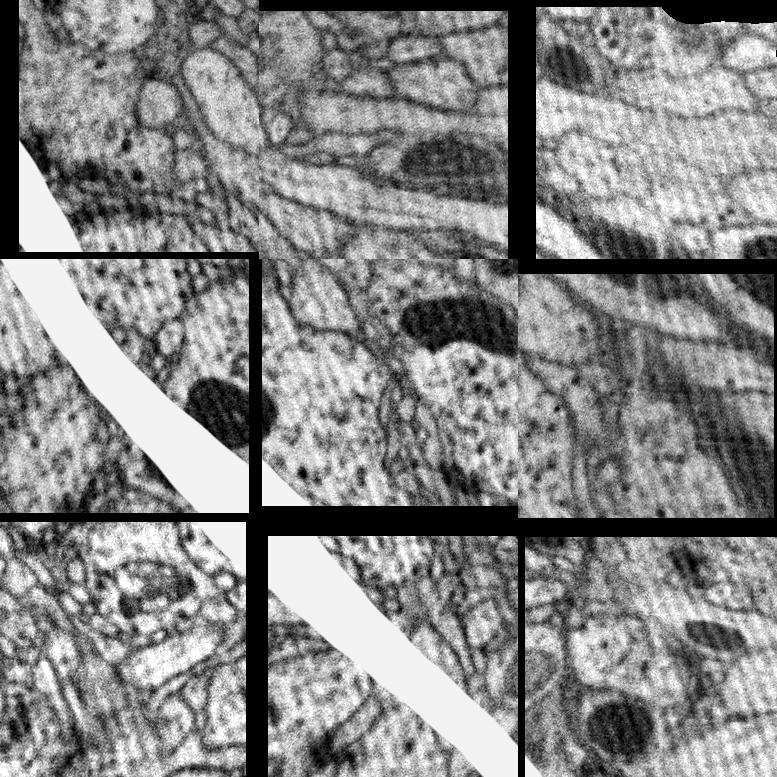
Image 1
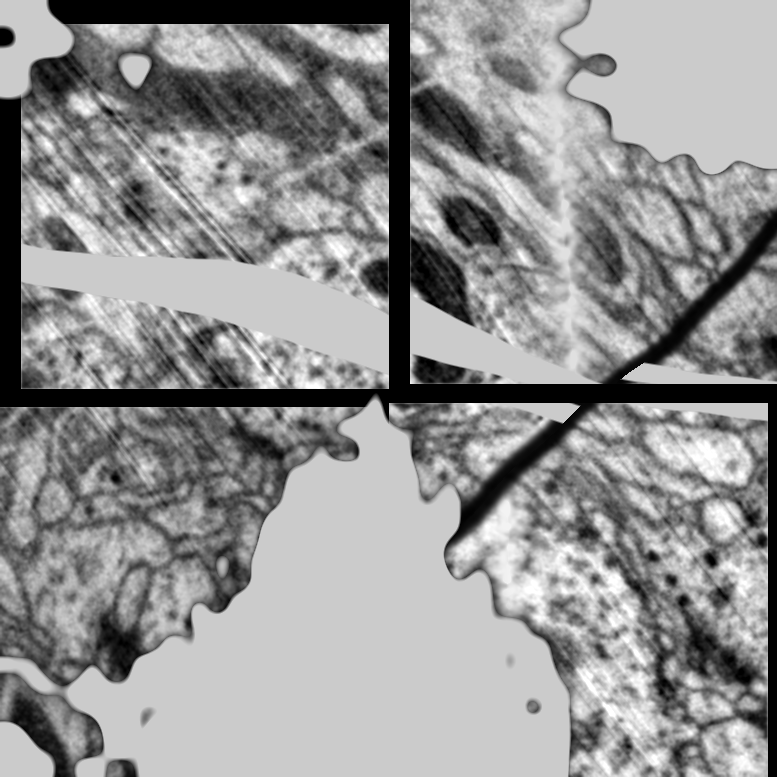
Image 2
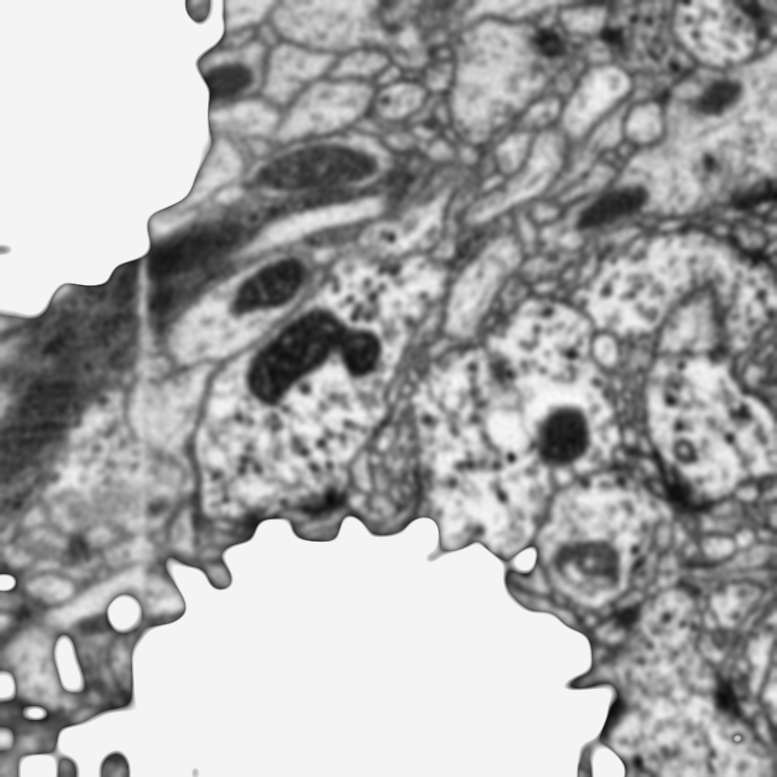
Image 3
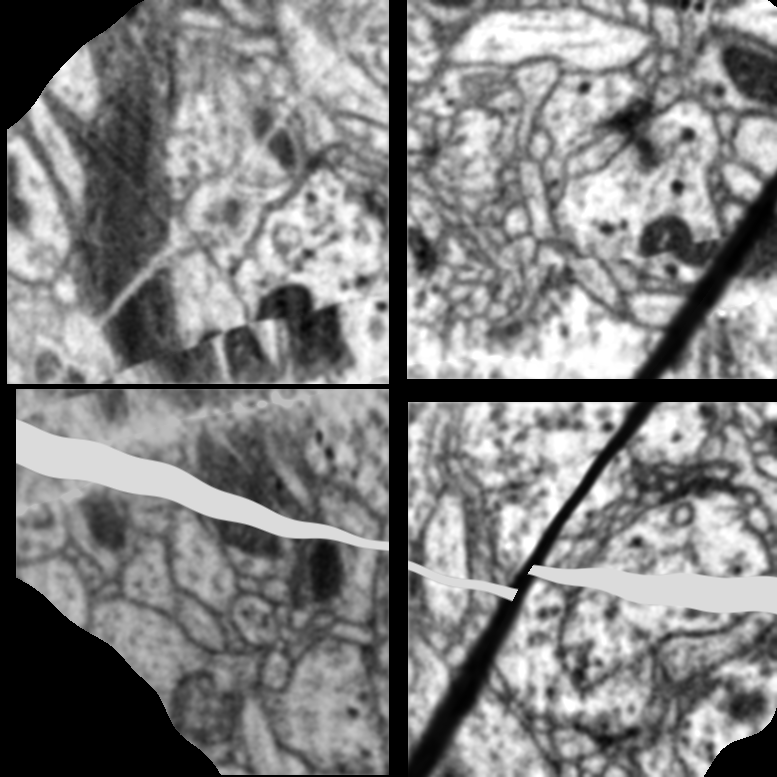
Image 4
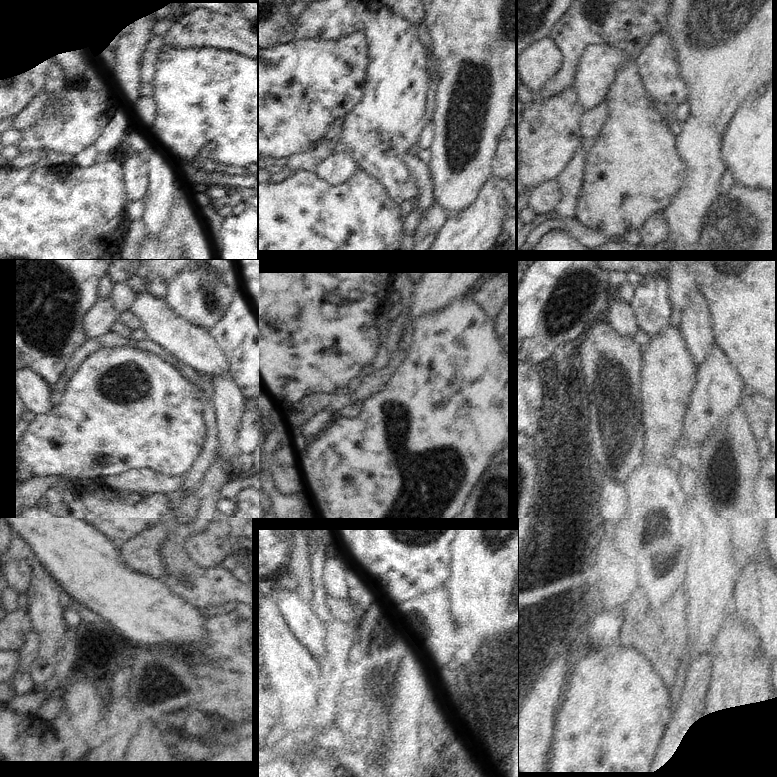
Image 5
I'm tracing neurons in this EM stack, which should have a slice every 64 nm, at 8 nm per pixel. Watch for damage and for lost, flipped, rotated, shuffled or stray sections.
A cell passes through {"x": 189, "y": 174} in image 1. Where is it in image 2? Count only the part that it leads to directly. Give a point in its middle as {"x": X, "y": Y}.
{"x": 654, "y": 505}

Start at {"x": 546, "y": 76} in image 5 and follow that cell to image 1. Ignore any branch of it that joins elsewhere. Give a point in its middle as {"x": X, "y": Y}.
{"x": 158, "y": 102}

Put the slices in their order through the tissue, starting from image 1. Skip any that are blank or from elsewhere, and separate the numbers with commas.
1, 2, 3, 4, 5

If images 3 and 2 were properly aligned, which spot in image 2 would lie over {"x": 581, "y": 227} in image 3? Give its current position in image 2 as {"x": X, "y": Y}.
{"x": 594, "y": 498}

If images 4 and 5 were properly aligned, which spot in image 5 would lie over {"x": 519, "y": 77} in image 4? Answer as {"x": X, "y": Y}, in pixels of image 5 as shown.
{"x": 147, "y": 565}

